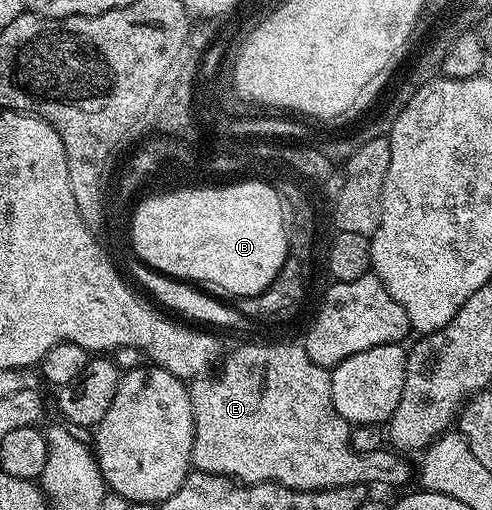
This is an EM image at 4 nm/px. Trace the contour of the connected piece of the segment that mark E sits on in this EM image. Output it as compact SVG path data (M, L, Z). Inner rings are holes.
M242 344L226 361L221 361L222 369L218 376L206 376L195 379L189 385L190 401L192 402L192 418L194 419L194 445L190 459L193 467L200 472L213 476L224 476L239 484L279 484L297 492L319 492L340 486L356 486L364 484L406 484L410 480L409 459L395 454L390 450L377 452L358 452L350 445L350 430L352 425L334 408L330 400L330 372L322 368L312 358L308 358L305 347L298 344Z

